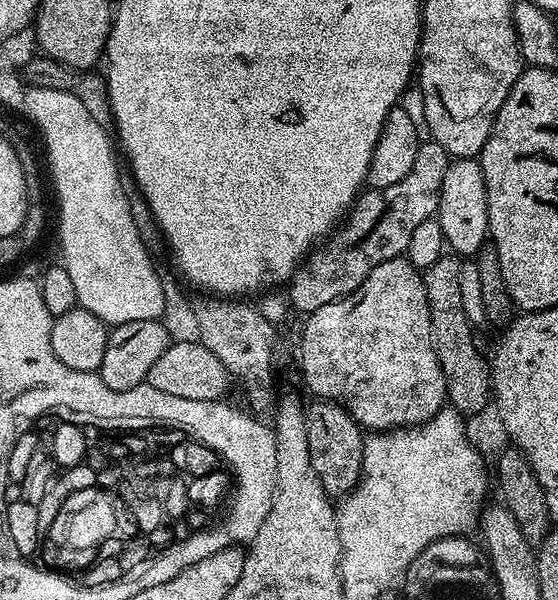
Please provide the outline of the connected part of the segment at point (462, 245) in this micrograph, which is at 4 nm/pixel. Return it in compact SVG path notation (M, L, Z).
M451 158L444 172L444 183L440 185L440 201L437 216L440 229L444 229L446 246L455 256L477 256L481 247L487 246L490 226L488 225L488 197L484 189L482 164L477 158Z

